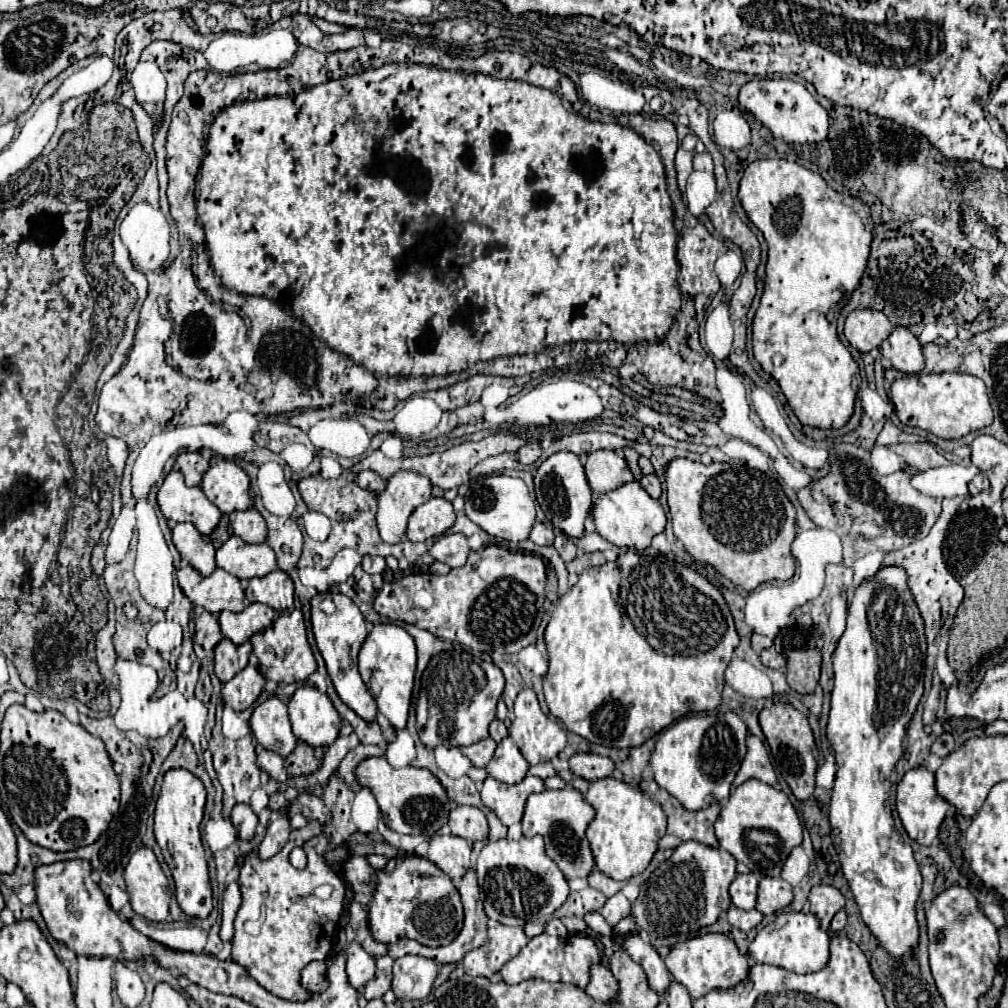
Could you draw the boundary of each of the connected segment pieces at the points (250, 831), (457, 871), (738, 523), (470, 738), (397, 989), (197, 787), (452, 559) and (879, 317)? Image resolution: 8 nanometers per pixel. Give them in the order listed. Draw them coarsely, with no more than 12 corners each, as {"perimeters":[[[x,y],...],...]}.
{"perimeters":[[[250,805],[234,807],[230,819],[240,839],[252,839],[258,817]],[[456,835],[430,839],[428,859],[452,881],[470,867],[472,847]],[[666,467],[674,535],[752,591],[786,581],[796,509],[772,471]],[[462,647],[430,659],[420,741],[488,737],[504,675]],[[432,959],[394,961],[398,999],[426,999],[438,973]],[[190,771],[164,775],[154,835],[180,909],[212,911],[198,829],[206,791]],[[444,533],[428,553],[450,567],[462,567],[468,543],[462,533]],[[858,309],[844,335],[858,351],[878,349],[892,333],[882,311]]]}

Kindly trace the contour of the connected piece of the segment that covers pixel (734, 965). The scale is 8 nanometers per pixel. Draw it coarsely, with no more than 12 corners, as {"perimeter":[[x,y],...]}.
{"perimeter":[[706,933],[664,957],[692,999],[744,981],[750,969],[734,939]]}

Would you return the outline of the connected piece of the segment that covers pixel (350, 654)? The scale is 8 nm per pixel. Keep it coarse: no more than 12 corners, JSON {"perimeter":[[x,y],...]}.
{"perimeter":[[342,593],[312,599],[316,645],[340,699],[364,721],[378,707],[358,673],[368,625]]}

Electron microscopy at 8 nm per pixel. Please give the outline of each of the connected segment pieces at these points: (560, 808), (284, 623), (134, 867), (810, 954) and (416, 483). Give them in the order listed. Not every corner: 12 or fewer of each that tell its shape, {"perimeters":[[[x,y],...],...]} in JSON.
{"perimeters":[[[572,785],[528,797],[524,837],[544,837],[570,881],[594,869],[594,807]],[[300,609],[254,633],[260,671],[276,683],[306,681],[316,659]],[[152,849],[130,857],[124,879],[132,909],[168,917],[168,879]],[[780,911],[758,931],[756,963],[814,973],[830,935],[812,913]],[[398,471],[378,493],[378,531],[386,543],[406,533],[410,513],[432,483]]]}

